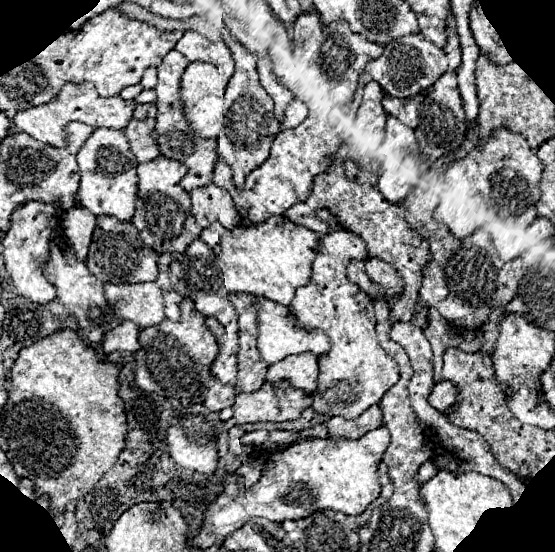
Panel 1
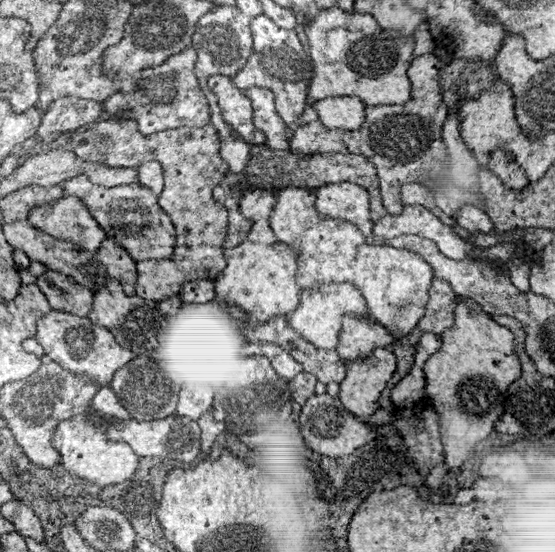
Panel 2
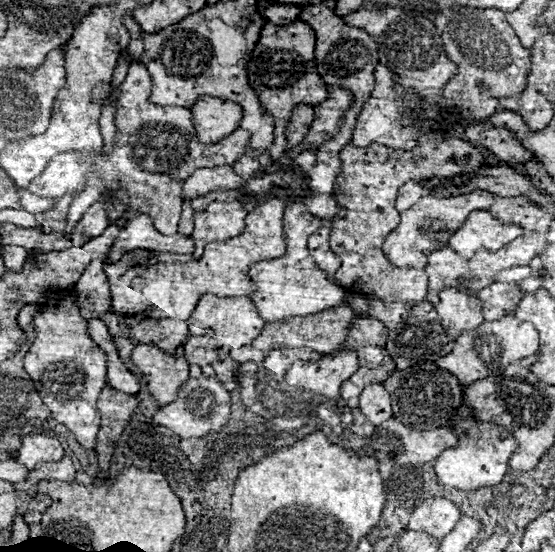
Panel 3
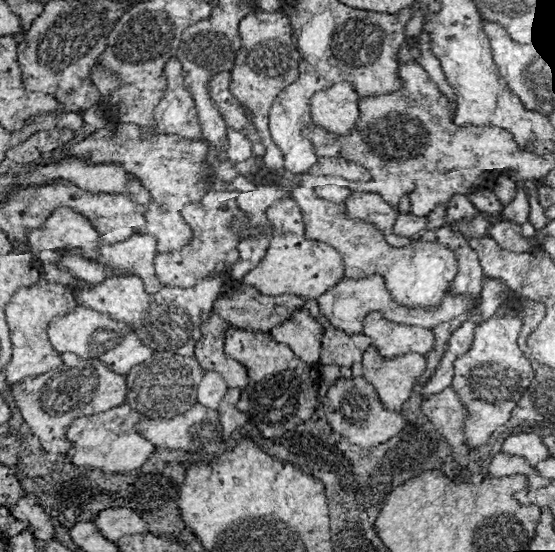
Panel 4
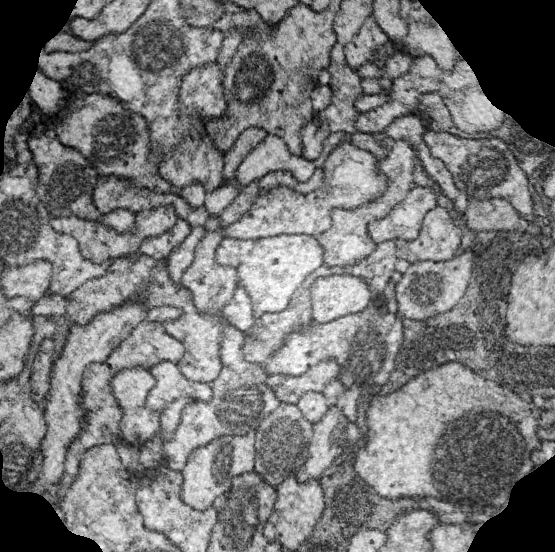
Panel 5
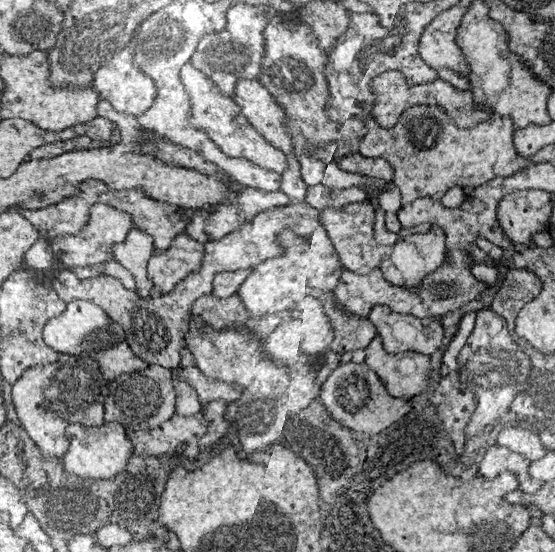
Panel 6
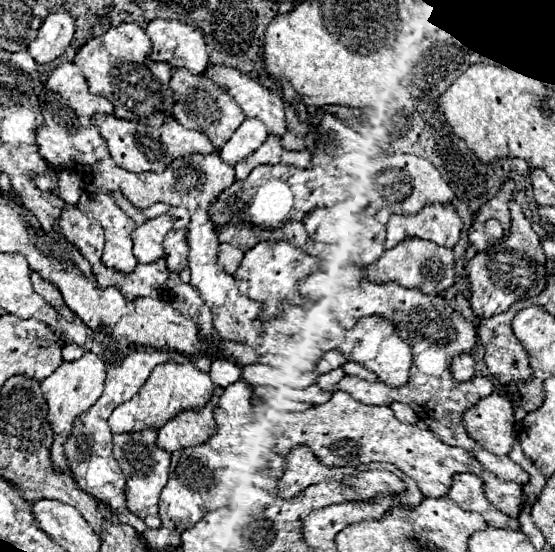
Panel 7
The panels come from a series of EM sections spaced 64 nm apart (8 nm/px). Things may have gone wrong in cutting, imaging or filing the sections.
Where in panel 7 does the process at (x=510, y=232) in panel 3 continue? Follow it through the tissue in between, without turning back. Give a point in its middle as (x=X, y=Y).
(x=118, y=254)

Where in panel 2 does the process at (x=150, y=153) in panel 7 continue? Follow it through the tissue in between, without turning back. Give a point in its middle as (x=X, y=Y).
(x=83, y=348)

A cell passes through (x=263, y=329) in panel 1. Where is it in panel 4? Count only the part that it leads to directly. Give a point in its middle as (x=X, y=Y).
(x=348, y=303)

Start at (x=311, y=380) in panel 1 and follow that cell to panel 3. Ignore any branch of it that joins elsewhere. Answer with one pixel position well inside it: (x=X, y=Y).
(x=166, y=334)

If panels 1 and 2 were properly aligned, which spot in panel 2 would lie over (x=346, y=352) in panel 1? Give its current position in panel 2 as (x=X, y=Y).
(x=370, y=281)

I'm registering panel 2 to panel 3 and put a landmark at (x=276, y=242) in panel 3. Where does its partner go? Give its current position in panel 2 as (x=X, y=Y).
(x=285, y=223)

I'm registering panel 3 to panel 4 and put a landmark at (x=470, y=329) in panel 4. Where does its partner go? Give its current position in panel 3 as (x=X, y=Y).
(x=87, y=324)

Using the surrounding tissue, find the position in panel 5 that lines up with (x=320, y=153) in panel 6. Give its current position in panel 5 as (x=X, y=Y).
(x=188, y=167)

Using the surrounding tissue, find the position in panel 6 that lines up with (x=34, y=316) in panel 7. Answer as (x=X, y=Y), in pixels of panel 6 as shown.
(x=46, y=129)

